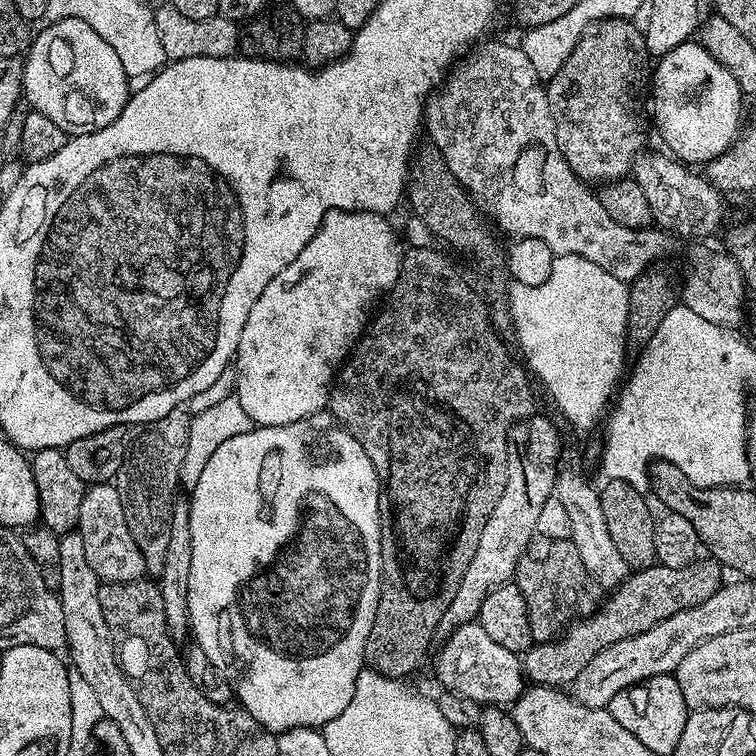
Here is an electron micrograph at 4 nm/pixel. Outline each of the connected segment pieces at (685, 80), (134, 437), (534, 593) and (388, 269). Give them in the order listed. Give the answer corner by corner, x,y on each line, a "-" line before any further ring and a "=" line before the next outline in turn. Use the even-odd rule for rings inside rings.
699,42
678,45
655,61
654,71
650,76
650,116
654,121
655,131
657,128
664,139
663,147
677,160
689,166
707,166
732,145
742,128
740,100
742,101
742,93
734,75
723,68
=
183,407
170,410
162,418
154,422
146,422
139,425
131,433
128,441
128,453
118,470
114,481
118,494
122,498
122,510
126,510
126,526
130,526
130,534
134,542
138,542
138,550
142,550
144,567
147,575
152,578
159,577
162,570
162,562
166,562
166,549
170,542
170,530
172,529
172,515
178,499
176,487
181,487
180,471
186,453
187,439
190,435
192,416
=
533,539
522,554
514,582
518,590
522,590
522,598
526,598
526,614
530,618
532,639
537,644
544,644
548,640
555,640
558,630
563,629
573,618
592,615
602,603
602,589
586,566
582,566
582,557
578,555
571,539
540,539
=
327,212
314,238
306,244
306,250
254,302
254,310
250,310
246,326
242,326
242,338
238,338
234,357
234,395
253,425
286,426
327,409
332,385
370,323
372,303
380,295
381,299
391,292
400,276
402,247
395,230
384,220
387,219
375,212

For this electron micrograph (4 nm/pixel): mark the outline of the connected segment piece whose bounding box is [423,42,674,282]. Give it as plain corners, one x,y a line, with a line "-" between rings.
481,43
475,50
469,51
466,59
463,62
457,63
451,69
450,75
445,79
442,87
439,90
433,91
426,101
423,123
426,125
426,132
432,135
431,143
442,154
442,158
446,158
446,166
450,166
450,174
454,174
454,178
458,178
460,185
467,188
469,193
485,209
488,207
492,211
493,216
500,222
501,226
512,234
511,237
541,239
556,256
586,258
590,262
594,262
594,266
602,266
602,270
614,274
614,278
625,282
638,279
641,274
648,271
657,262
663,261
660,259
671,250
672,243
674,243
673,237
659,226
649,226
647,228
622,226
622,222
614,222
614,218
610,218
610,214
606,214
606,206
602,206
599,195
585,181
578,179
574,174
574,170
570,170
570,166
558,146
558,138
554,130
554,114
550,110
550,102
548,101
548,89
545,81
541,80
539,74
535,72
533,63
526,58
526,54
515,43
488,43

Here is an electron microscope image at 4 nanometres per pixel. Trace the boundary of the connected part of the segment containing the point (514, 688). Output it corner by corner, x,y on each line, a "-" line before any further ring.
478,622
463,624
447,637
444,649
436,660
436,672
444,688
472,699
481,706
511,706
526,689
526,677
521,657
498,646

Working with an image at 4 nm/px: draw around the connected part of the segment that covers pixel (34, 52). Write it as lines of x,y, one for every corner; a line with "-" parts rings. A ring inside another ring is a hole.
76,18
66,20
53,20
41,32
35,33
34,39
28,45
28,51
23,57
24,61
24,90
22,96
29,100
31,111
46,114
46,118
62,126
69,137
81,136
102,130
102,126
110,126
118,114
126,106
129,98
128,75
122,70
122,62
110,42
106,38
94,34
86,22

